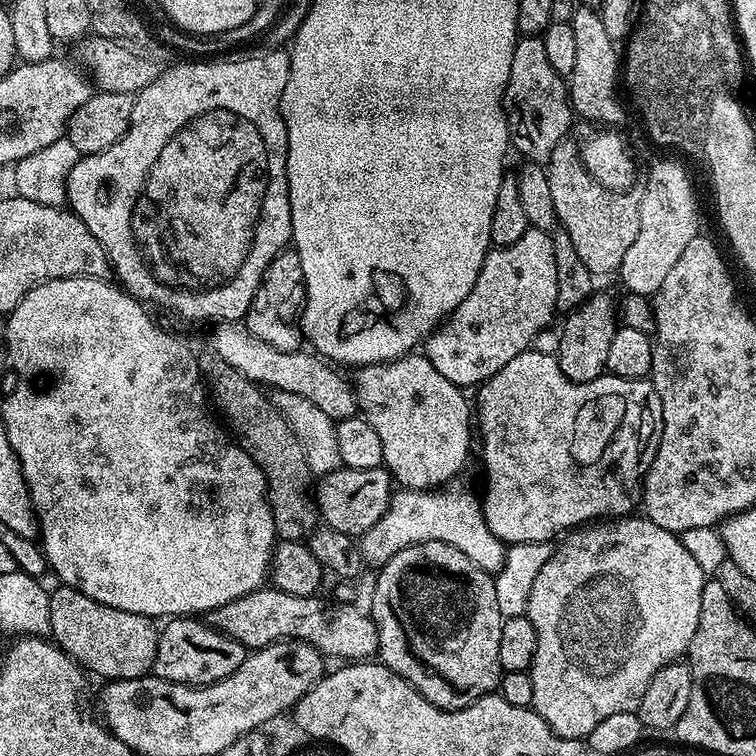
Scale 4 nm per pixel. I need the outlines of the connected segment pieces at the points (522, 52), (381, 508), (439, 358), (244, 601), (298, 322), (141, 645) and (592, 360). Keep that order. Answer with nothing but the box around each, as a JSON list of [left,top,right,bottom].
[[504,34,574,162],[314,466,394,538],[423,226,558,390],[207,586,379,662],[246,250,307,351],[48,584,158,681],[558,290,618,384]]

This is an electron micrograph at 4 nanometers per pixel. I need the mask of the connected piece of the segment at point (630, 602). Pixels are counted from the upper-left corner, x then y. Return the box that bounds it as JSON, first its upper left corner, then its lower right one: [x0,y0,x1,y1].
[526,514,706,740]

